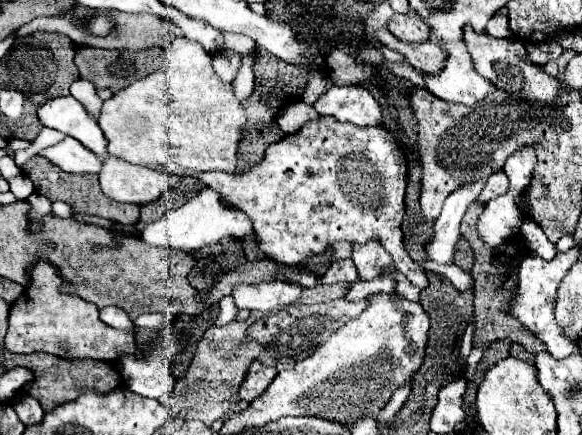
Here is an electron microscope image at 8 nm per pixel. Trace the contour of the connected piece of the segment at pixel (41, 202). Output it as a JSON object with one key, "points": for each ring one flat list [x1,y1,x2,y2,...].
{"points":[[31,194,27,202,31,204,31,228,37,232,41,228,41,218,51,212,51,202,39,194]]}

